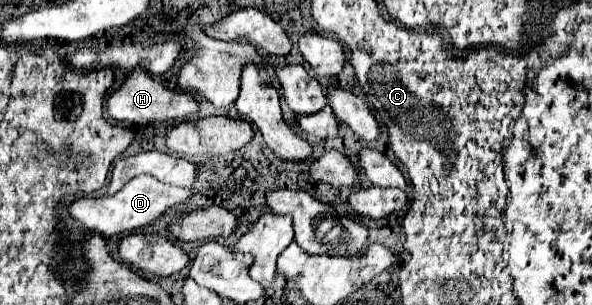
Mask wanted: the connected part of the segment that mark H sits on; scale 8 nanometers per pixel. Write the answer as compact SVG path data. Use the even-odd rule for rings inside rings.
M135 69L129 79L115 89L109 99L107 99L107 113L111 117L111 121L115 123L125 123L125 125L143 125L143 123L181 123L187 119L193 119L199 111L197 99L187 95L187 93L179 93L173 89L163 87L161 83L157 83L147 71L143 69Z

